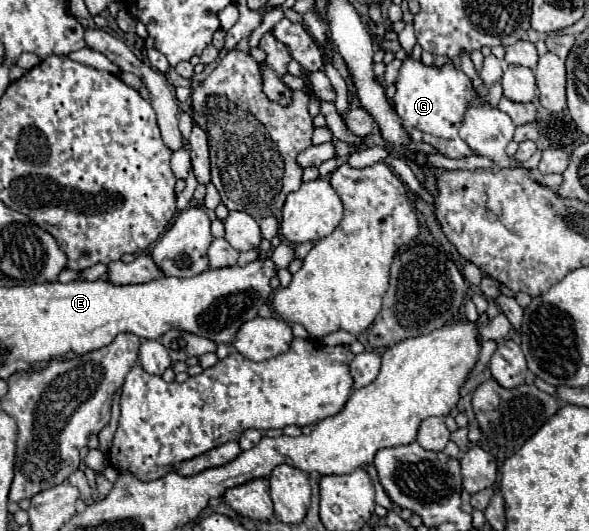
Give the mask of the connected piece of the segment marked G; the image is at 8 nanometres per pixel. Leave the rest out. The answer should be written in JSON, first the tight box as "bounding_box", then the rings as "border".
{"bounding_box":[393,56,477,158],"border":[[[407,56],[403,60],[399,78],[395,82],[397,92],[393,98],[393,108],[395,108],[397,116],[401,118],[401,124],[413,142],[427,142],[441,156],[447,156],[447,158],[477,156],[477,152],[469,150],[469,144],[459,138],[461,112],[465,112],[465,110],[453,108],[453,106],[457,106],[457,104],[453,104],[453,100],[449,102],[449,66],[451,64],[425,66],[421,60],[413,60],[411,56]]]}

